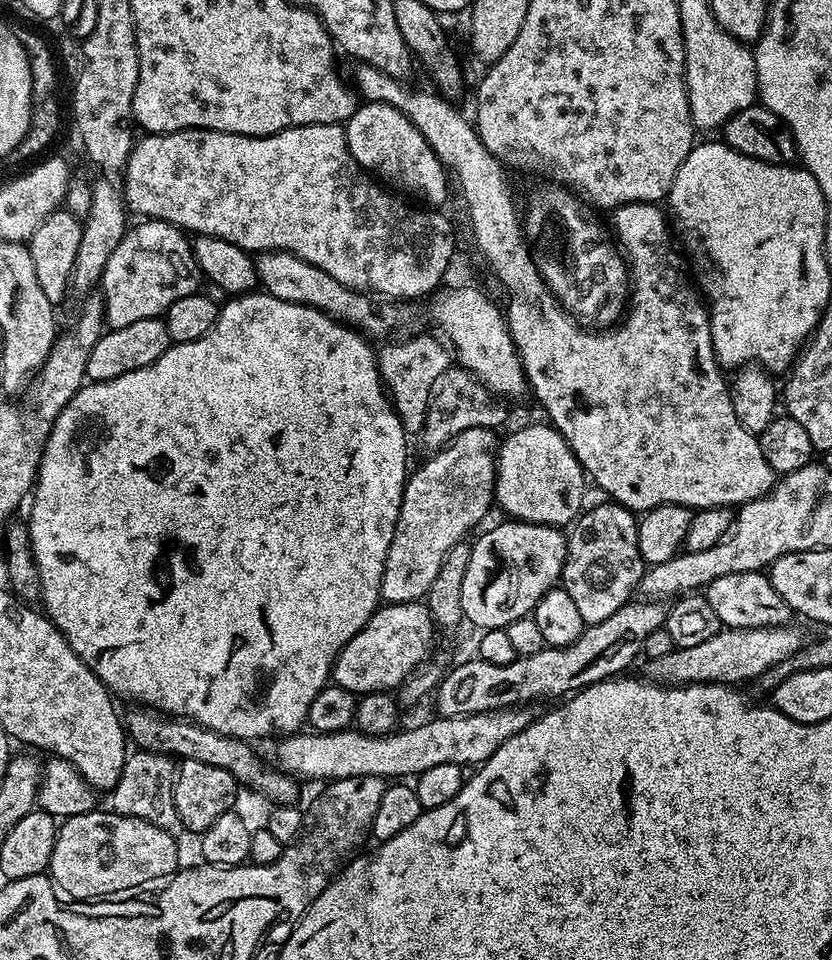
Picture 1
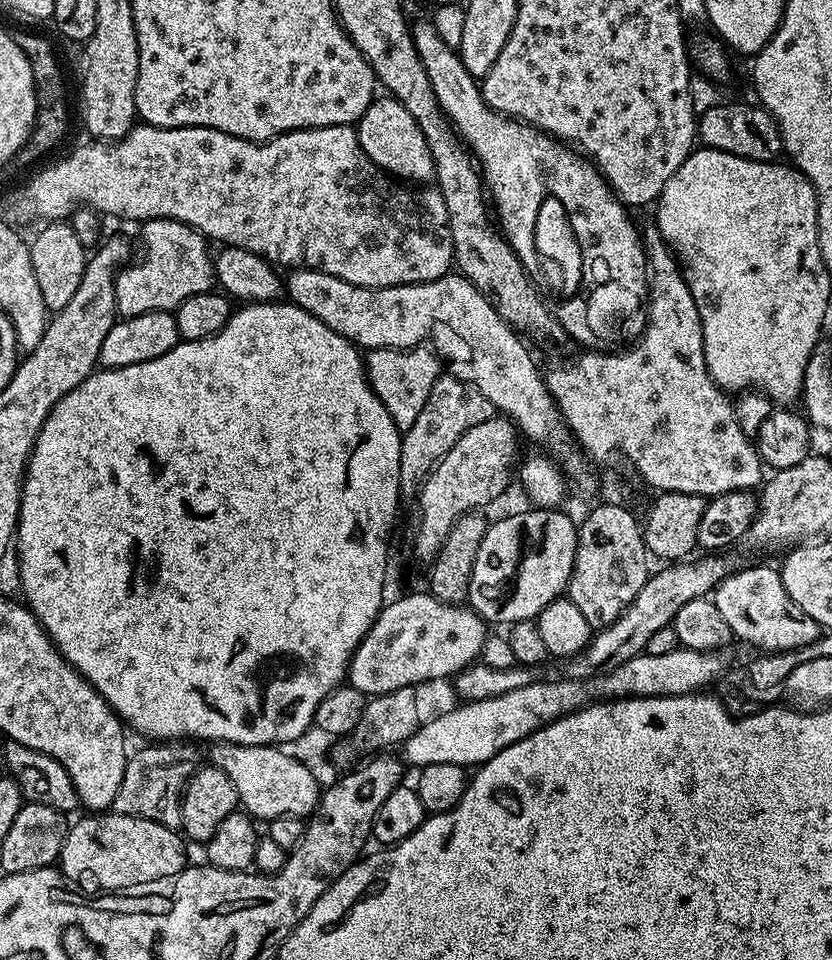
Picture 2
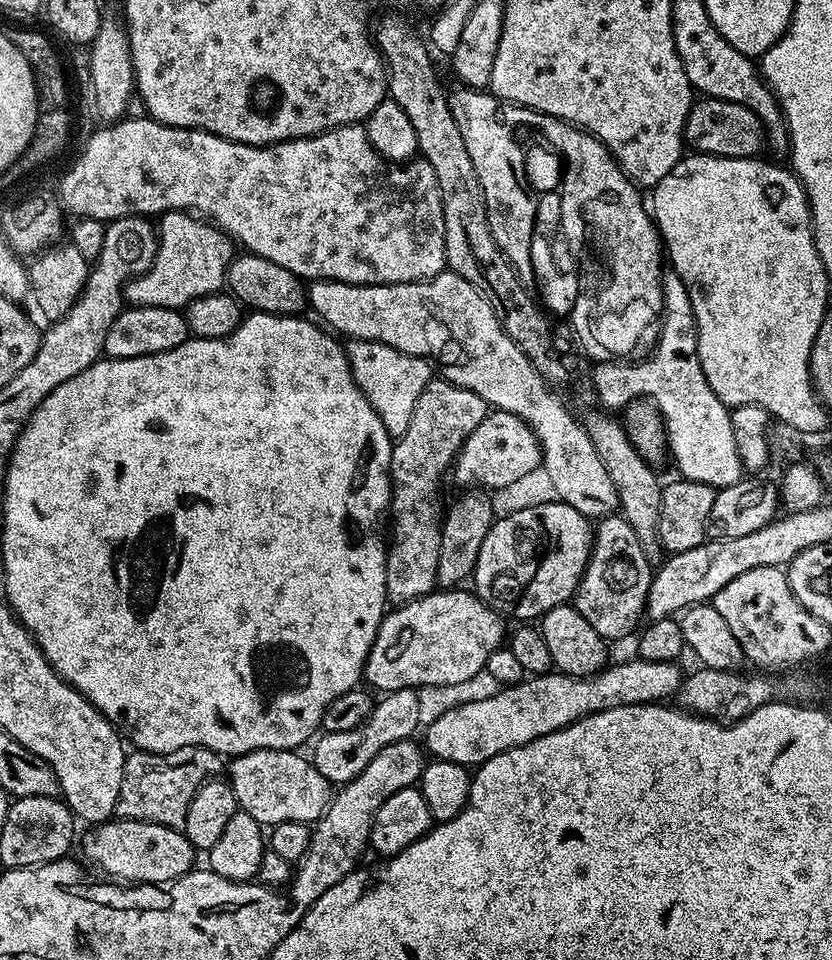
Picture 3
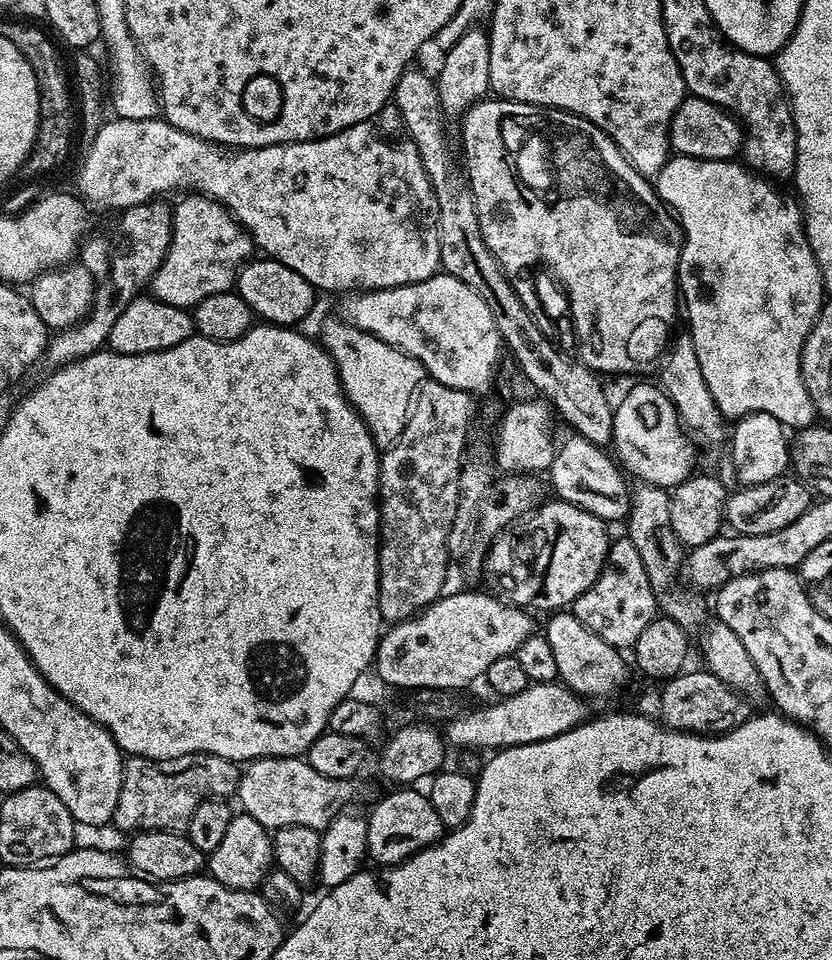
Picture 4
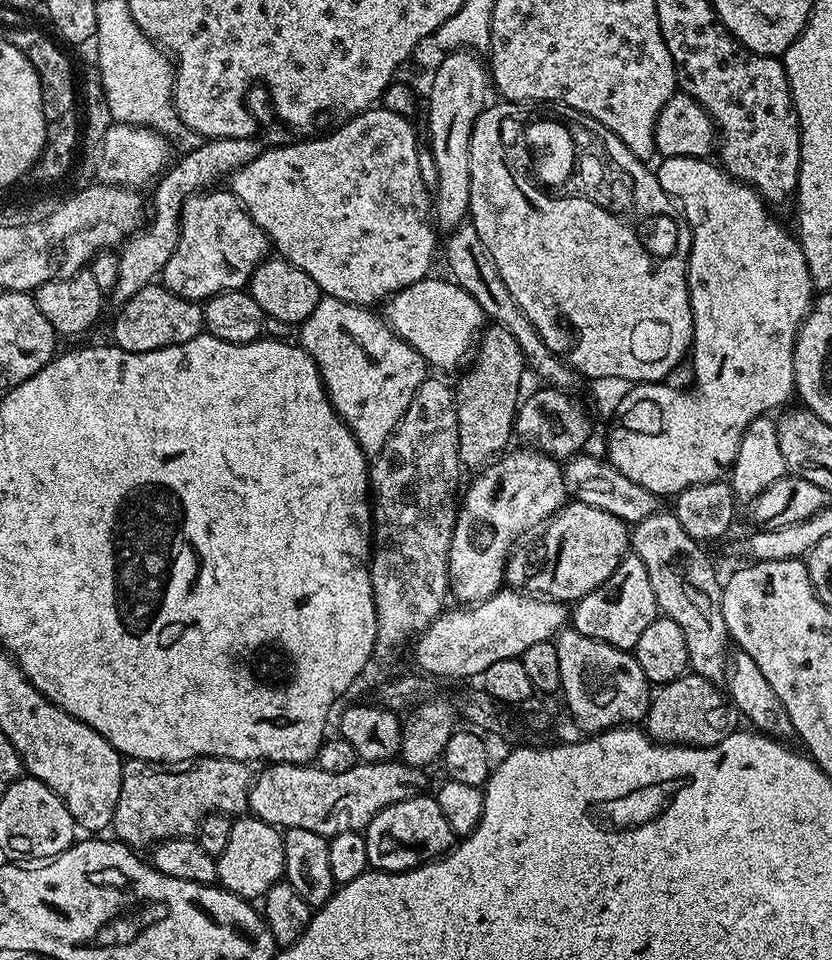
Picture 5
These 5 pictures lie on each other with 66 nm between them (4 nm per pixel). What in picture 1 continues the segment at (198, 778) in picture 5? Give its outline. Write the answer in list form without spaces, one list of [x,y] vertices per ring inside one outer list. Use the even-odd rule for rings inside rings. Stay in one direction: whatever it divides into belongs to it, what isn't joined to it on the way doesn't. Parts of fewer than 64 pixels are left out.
[[[136,750],[125,759],[122,774],[110,790],[112,796],[111,811],[120,816],[142,818],[162,830],[176,834],[181,831],[178,810],[174,810],[172,783],[176,780],[177,765],[173,757],[163,756],[157,752]]]

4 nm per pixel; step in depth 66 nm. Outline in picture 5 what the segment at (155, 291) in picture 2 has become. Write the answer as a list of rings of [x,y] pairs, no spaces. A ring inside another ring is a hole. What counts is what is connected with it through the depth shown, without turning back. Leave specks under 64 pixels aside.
[[[208,190],[186,198],[180,211],[180,237],[162,273],[164,287],[187,300],[203,302],[220,292],[243,289],[270,252],[263,230],[230,190]]]

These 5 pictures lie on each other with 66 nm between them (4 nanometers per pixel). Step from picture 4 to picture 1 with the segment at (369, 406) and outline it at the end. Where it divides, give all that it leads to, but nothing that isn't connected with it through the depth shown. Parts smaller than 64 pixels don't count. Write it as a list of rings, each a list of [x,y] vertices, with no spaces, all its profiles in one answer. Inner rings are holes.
[[[412,336],[409,340],[396,340],[376,352],[380,380],[392,401],[392,407],[400,415],[404,431],[409,434],[419,434],[424,429],[430,406],[430,390],[434,390],[434,382],[438,382],[438,377],[450,367],[449,349],[441,344],[432,336]]]

